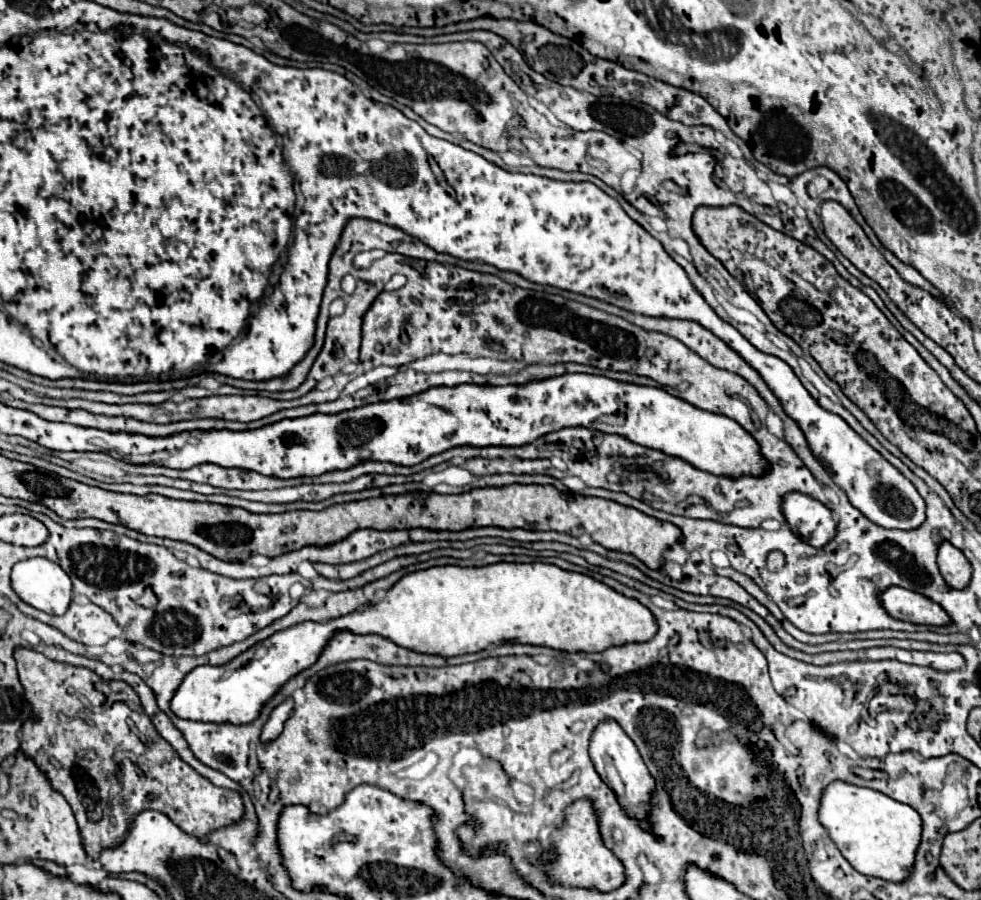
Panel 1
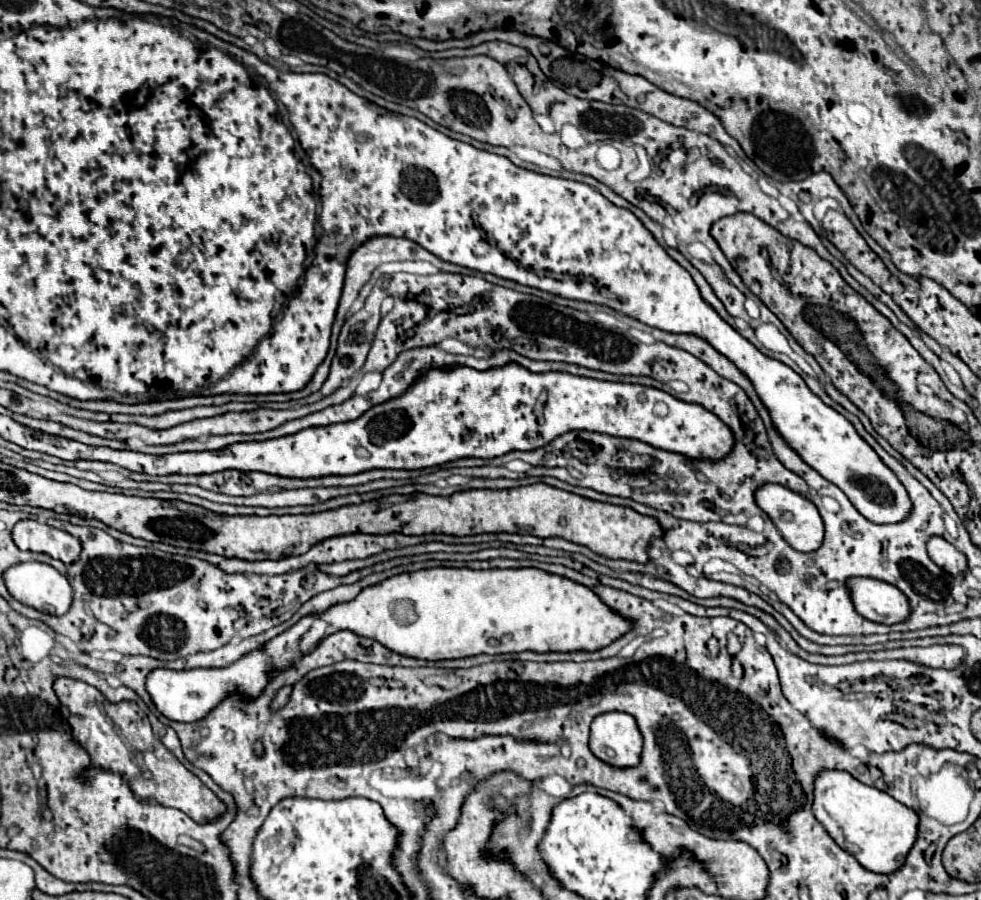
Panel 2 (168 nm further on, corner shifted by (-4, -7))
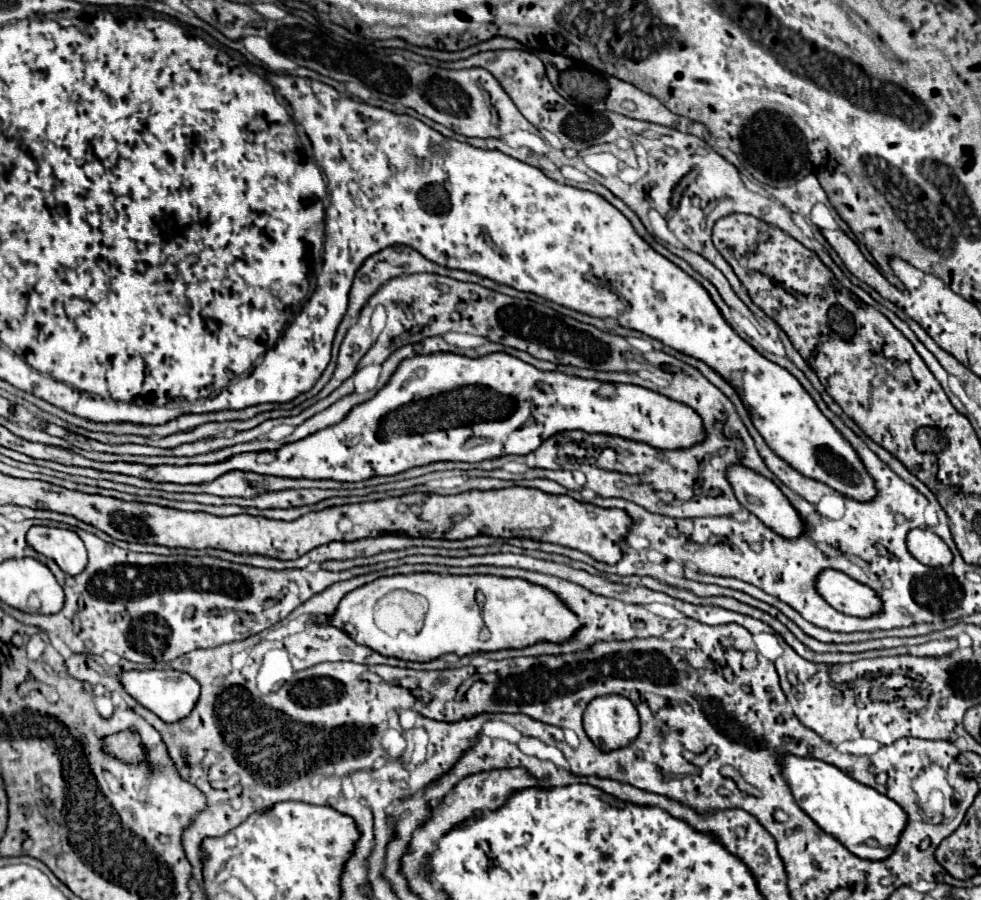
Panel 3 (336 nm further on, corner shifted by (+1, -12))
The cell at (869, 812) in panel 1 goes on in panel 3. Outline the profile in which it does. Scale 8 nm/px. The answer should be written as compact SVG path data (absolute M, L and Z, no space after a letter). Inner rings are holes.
M784 756L784 778L790 784L790 790L798 806L830 836L842 842L854 856L862 860L886 860L892 856L900 834L906 828L906 812L888 796L876 792L870 786L864 786L852 780L848 774L838 770L832 764L814 758Z

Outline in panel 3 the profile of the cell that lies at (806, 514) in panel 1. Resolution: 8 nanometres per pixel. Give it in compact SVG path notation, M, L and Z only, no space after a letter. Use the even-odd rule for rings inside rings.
M732 466L732 468L728 468L728 482L732 484L738 502L748 512L752 512L758 520L762 520L770 530L774 530L778 536L782 536L784 540L796 540L798 536L804 534L804 520L800 518L798 510L790 504L790 500L782 494L782 490L772 480L768 480L744 466Z

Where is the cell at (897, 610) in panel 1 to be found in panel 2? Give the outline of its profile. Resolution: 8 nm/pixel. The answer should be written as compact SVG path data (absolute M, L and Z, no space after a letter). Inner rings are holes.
M853 577L847 579L845 587L849 587L855 611L869 621L893 625L907 619L911 613L905 595L891 583L869 577Z

